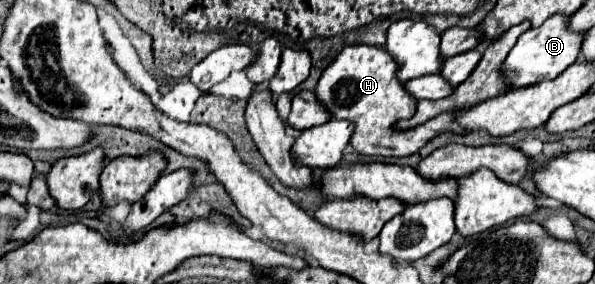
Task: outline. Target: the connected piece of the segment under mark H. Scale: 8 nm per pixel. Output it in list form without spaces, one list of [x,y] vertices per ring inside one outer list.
[[[346,46],[338,54],[338,58],[324,70],[320,84],[316,86],[316,96],[334,118],[350,120],[356,124],[350,144],[358,154],[402,158],[416,154],[422,146],[426,146],[442,132],[466,134],[466,130],[460,130],[456,116],[454,120],[430,120],[424,126],[412,130],[398,130],[398,120],[414,116],[416,98],[412,98],[404,90],[404,84],[396,78],[396,60],[388,54],[388,50],[378,46]]]

